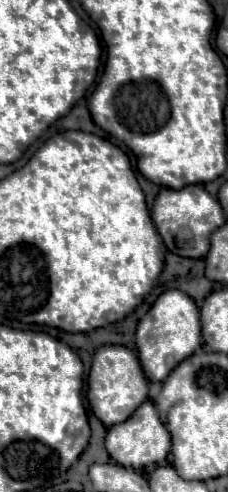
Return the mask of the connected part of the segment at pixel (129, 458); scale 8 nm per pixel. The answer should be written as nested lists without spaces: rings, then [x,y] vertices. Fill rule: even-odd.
[[[151,400],[143,402],[135,414],[131,414],[131,418],[127,418],[127,422],[115,424],[107,430],[107,438],[105,438],[105,448],[109,452],[109,456],[121,464],[121,466],[129,466],[135,470],[141,470],[149,464],[157,464],[163,462],[171,450],[171,436],[165,430],[155,406]]]

